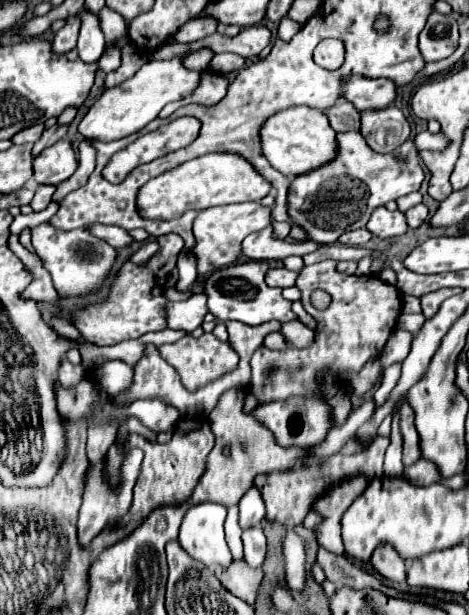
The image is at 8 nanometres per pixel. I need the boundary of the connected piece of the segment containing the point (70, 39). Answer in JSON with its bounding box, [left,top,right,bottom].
[53,17,81,55]

